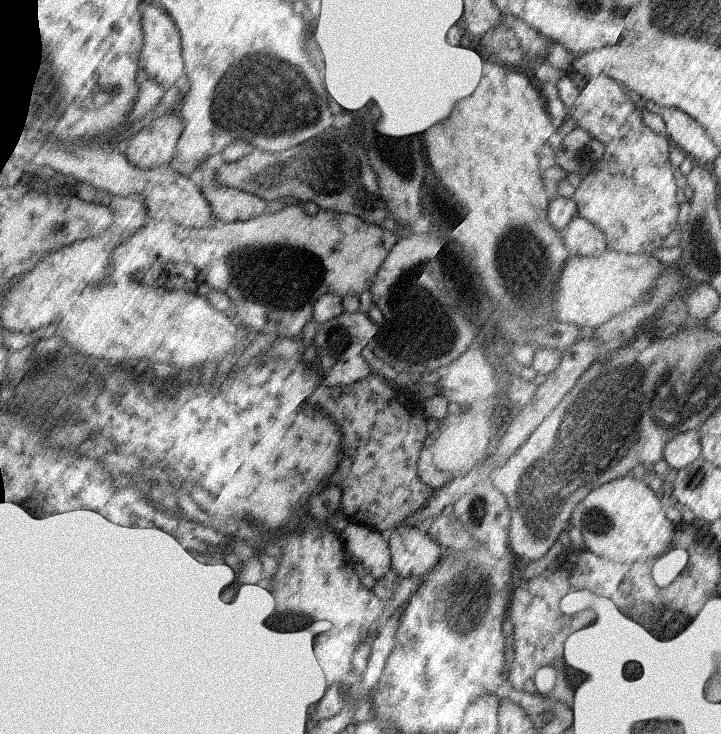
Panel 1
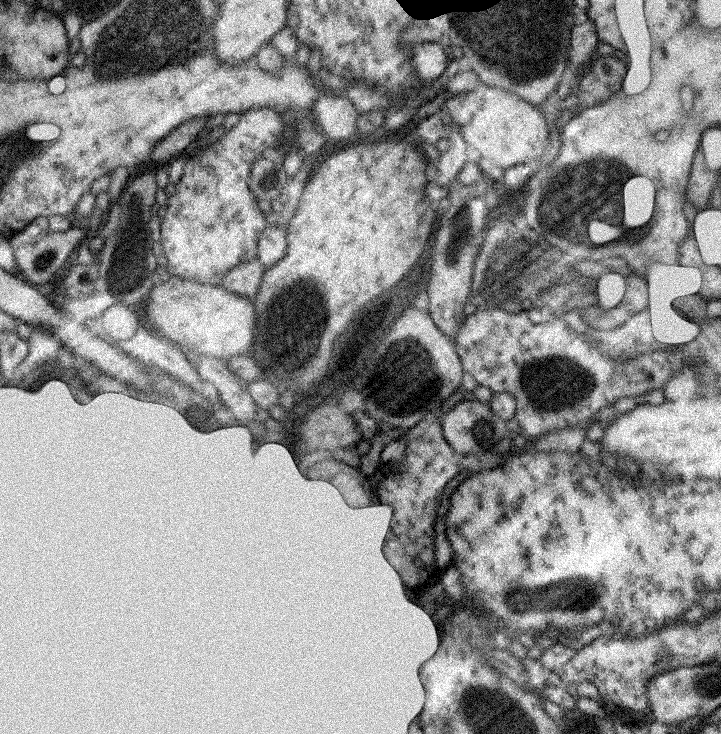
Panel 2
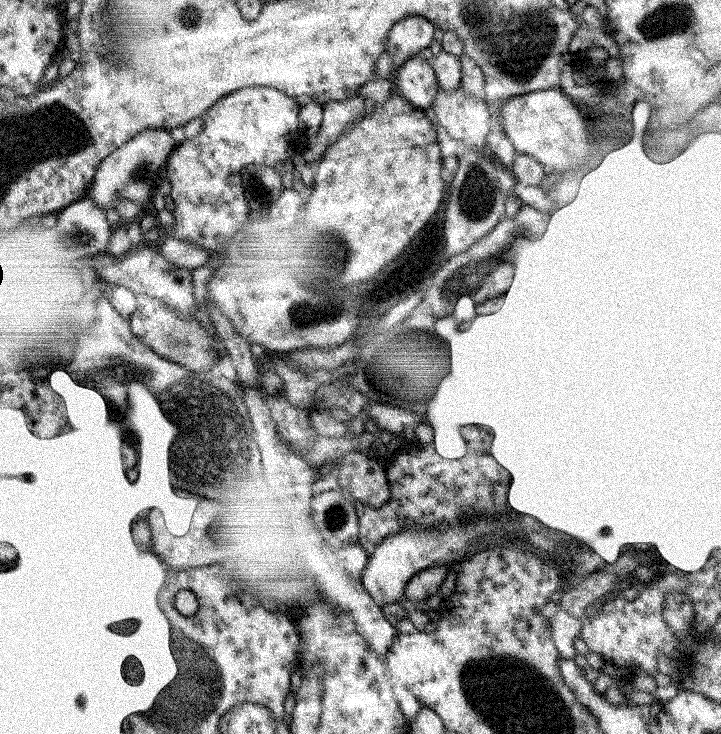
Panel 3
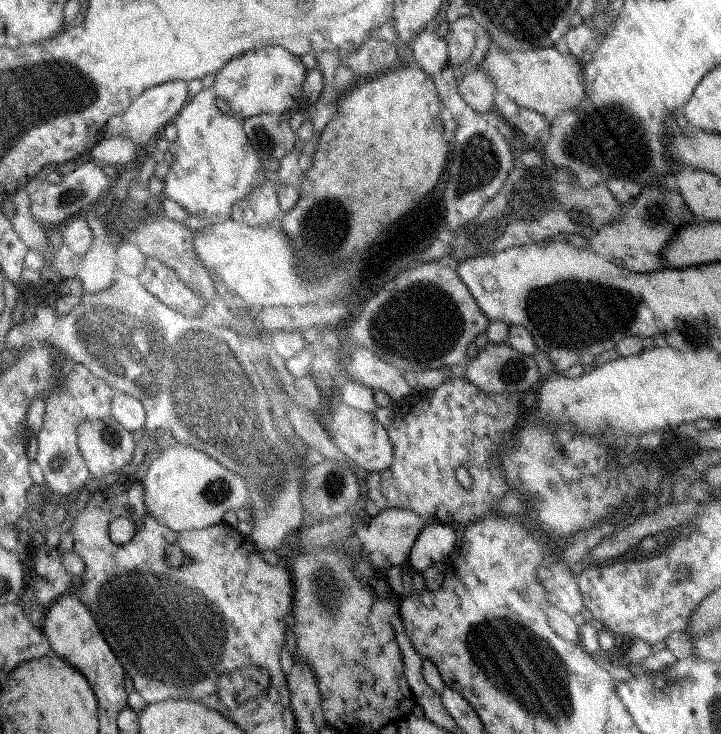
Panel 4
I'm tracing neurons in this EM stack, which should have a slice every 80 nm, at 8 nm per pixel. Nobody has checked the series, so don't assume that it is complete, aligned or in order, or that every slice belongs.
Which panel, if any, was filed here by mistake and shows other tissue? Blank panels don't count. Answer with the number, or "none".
none

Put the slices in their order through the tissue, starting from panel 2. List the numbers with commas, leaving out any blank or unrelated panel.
2, 1, 4, 3

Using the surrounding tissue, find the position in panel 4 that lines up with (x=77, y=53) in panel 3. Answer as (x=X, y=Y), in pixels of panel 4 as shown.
(x=86, y=6)

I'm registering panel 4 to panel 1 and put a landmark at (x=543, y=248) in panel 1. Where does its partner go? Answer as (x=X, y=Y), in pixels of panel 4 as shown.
(x=296, y=231)

